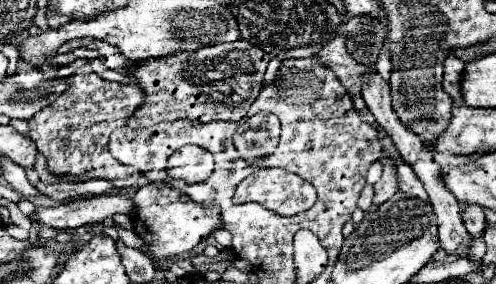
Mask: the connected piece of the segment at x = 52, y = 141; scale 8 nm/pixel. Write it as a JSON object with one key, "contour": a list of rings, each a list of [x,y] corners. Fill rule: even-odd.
{"contour":[[[96,73],[70,75],[64,79],[68,89],[58,95],[48,107],[40,109],[28,119],[30,139],[48,161],[48,171],[54,175],[94,171],[94,177],[106,177],[114,181],[114,187],[123,189],[133,186],[140,173],[133,166],[118,163],[108,151],[108,137],[114,129],[122,127],[134,109],[142,103],[142,91],[134,85],[122,85],[106,81]],[[68,139],[68,145],[62,141]]]}

